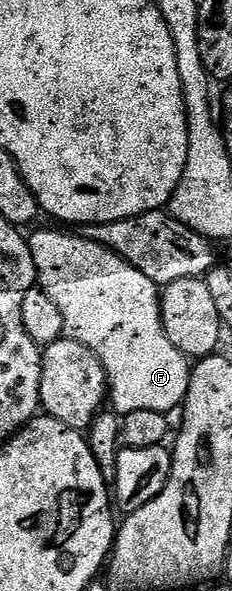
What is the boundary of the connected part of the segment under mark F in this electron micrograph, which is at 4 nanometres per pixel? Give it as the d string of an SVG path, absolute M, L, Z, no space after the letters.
M37 232L34 236L30 235L28 241L37 271L37 284L59 306L65 322L65 336L87 346L87 350L91 350L103 366L112 411L124 418L127 414L135 414L135 410L155 410L169 414L172 408L180 409L189 389L191 360L177 349L171 338L167 338L161 317L159 285L151 282L143 270L135 270L131 262L102 244L85 239L84 235Z

